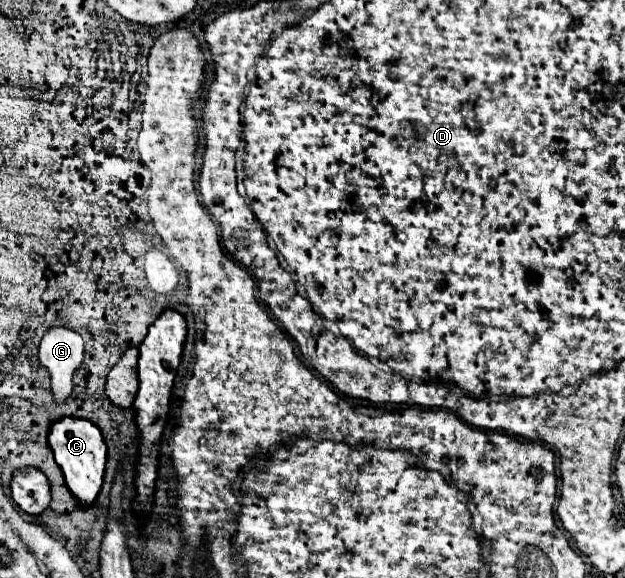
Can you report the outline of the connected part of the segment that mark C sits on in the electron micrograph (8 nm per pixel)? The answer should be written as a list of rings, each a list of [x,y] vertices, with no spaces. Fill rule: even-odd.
[[[61,418],[51,426],[49,446],[53,448],[55,460],[65,474],[65,482],[71,494],[77,498],[81,506],[91,506],[97,500],[97,494],[101,490],[103,476],[105,476],[105,462],[107,462],[107,446],[99,428],[89,420]]]

